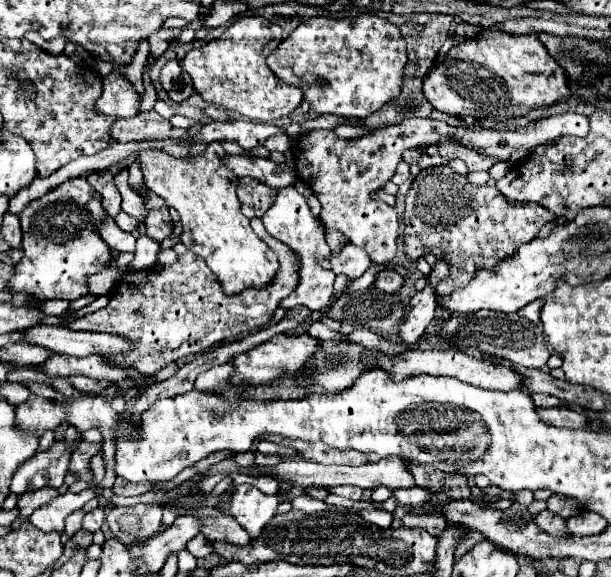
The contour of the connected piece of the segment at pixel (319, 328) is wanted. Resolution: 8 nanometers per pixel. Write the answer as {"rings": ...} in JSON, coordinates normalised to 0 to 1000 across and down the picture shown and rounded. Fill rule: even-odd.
{"rings":[[[519,556],[519,560],[509,563],[506,581],[516,584],[516,588],[532,588],[532,591],[535,591],[535,588],[555,588],[555,584],[558,584],[555,577],[548,577],[548,574],[542,574],[538,567],[532,567],[525,556]]]}

